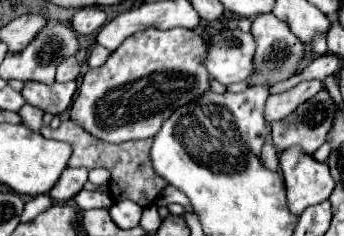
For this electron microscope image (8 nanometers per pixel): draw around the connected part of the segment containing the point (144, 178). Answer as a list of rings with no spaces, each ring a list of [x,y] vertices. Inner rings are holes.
[[[64,120],[60,124],[60,128],[52,130],[50,126],[42,126],[40,134],[46,138],[54,138],[54,140],[64,140],[70,142],[74,152],[70,158],[68,166],[84,166],[88,170],[92,168],[108,168],[112,178],[110,178],[110,188],[116,192],[112,198],[114,200],[134,200],[136,204],[140,204],[142,208],[152,206],[154,200],[162,194],[162,190],[168,186],[168,182],[164,178],[160,178],[152,164],[150,164],[150,148],[152,148],[152,138],[146,140],[134,140],[134,142],[122,142],[122,144],[110,144],[104,142],[96,136],[92,136],[90,132],[86,132],[78,122],[74,120]]]

